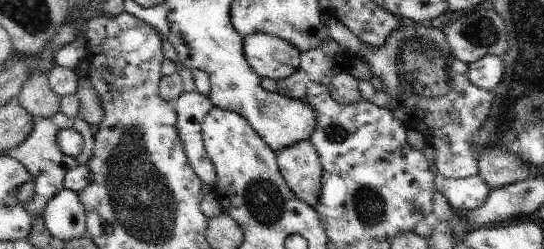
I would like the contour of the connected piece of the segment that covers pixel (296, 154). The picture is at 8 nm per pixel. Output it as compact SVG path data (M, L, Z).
M304 140L276 153L284 181L299 200L315 207L322 187L323 167L310 140Z

